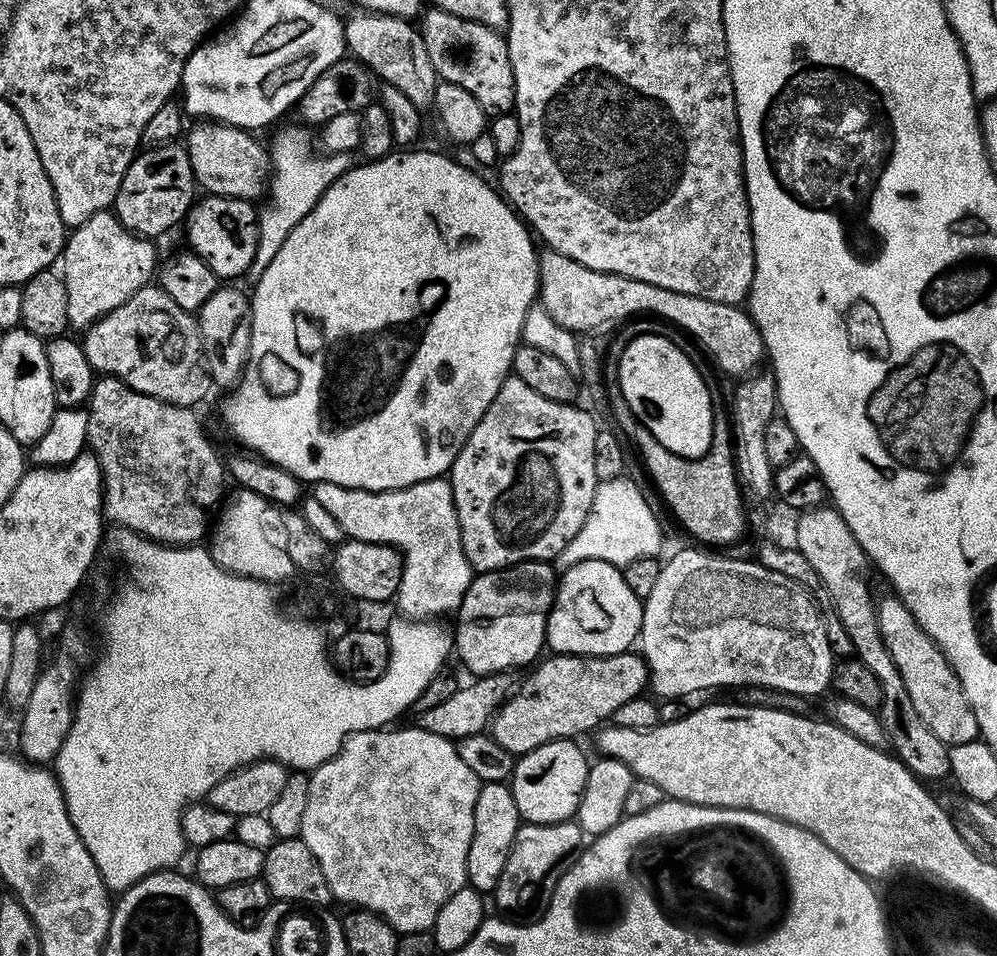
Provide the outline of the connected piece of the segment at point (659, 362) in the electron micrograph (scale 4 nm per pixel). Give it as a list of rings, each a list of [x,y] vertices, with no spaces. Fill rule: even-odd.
[[[645,335],[635,337],[622,351],[618,378],[622,394],[629,403],[630,410],[639,418],[640,423],[654,434],[661,448],[670,450],[675,456],[685,456],[696,460],[705,456],[712,441],[712,404],[708,393],[709,381],[696,369],[696,364],[667,336]]]

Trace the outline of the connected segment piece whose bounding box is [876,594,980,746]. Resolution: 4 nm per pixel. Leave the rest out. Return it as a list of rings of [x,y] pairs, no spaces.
[[[888,594],[884,601],[881,599],[877,603],[876,617],[882,642],[886,642],[886,650],[890,650],[894,666],[898,666],[902,674],[902,682],[906,682],[906,690],[914,702],[914,710],[918,710],[922,722],[930,726],[930,734],[942,738],[942,742],[949,746],[977,739],[980,736],[978,718],[962,690],[956,671],[952,669],[952,663],[926,634],[926,630],[918,626],[914,614],[910,614],[899,596]]]

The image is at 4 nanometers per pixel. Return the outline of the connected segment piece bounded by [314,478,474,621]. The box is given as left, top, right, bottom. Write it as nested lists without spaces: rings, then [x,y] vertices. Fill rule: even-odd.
[[[447,479],[423,480],[389,492],[347,488],[325,480],[319,481],[315,488],[316,500],[322,502],[330,518],[342,526],[345,537],[371,544],[389,544],[403,556],[402,582],[394,597],[401,617],[431,621],[457,611],[474,569],[462,550],[454,494]]]

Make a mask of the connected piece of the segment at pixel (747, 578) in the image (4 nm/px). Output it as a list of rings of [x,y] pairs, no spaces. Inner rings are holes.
[[[684,548],[681,552],[676,552],[667,561],[666,559],[661,563],[660,573],[658,574],[658,582],[654,585],[654,590],[650,590],[648,596],[643,597],[642,603],[644,606],[644,613],[642,614],[642,626],[640,627],[640,639],[638,641],[639,651],[642,653],[644,660],[648,664],[648,678],[650,681],[651,691],[656,691],[655,695],[660,698],[688,698],[691,692],[704,692],[707,688],[740,688],[745,686],[751,686],[753,688],[773,688],[779,692],[789,692],[795,696],[807,696],[809,698],[815,698],[819,692],[828,692],[832,683],[832,665],[834,663],[834,657],[830,650],[830,642],[826,642],[826,630],[824,629],[824,619],[821,616],[820,609],[817,608],[817,603],[812,597],[812,593],[805,589],[796,581],[792,581],[784,574],[778,574],[774,570],[769,568],[763,568],[755,559],[752,560],[731,560],[728,556],[715,556],[715,551],[701,550],[696,548]]]

